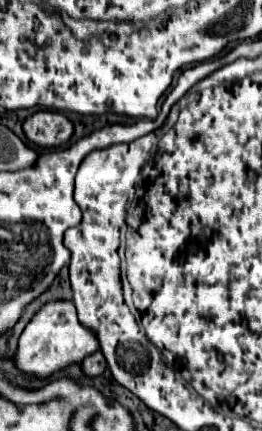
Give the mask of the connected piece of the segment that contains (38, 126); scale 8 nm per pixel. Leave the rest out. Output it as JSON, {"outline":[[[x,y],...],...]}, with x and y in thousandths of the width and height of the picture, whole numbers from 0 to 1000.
{"outline":[[[153,255],[107,269],[84,297],[115,329],[145,339],[183,339],[183,343],[244,334],[282,306],[252,269],[237,269],[229,260],[191,260],[191,255]]]}

